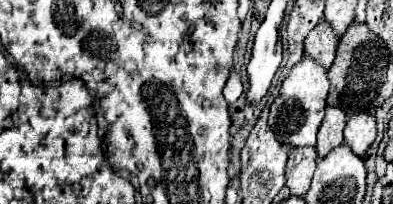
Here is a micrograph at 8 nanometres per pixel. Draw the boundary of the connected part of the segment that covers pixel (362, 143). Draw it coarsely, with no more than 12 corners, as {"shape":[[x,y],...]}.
{"shape":[[370,113],[352,115],[344,141],[364,155],[376,139],[376,119]]}

